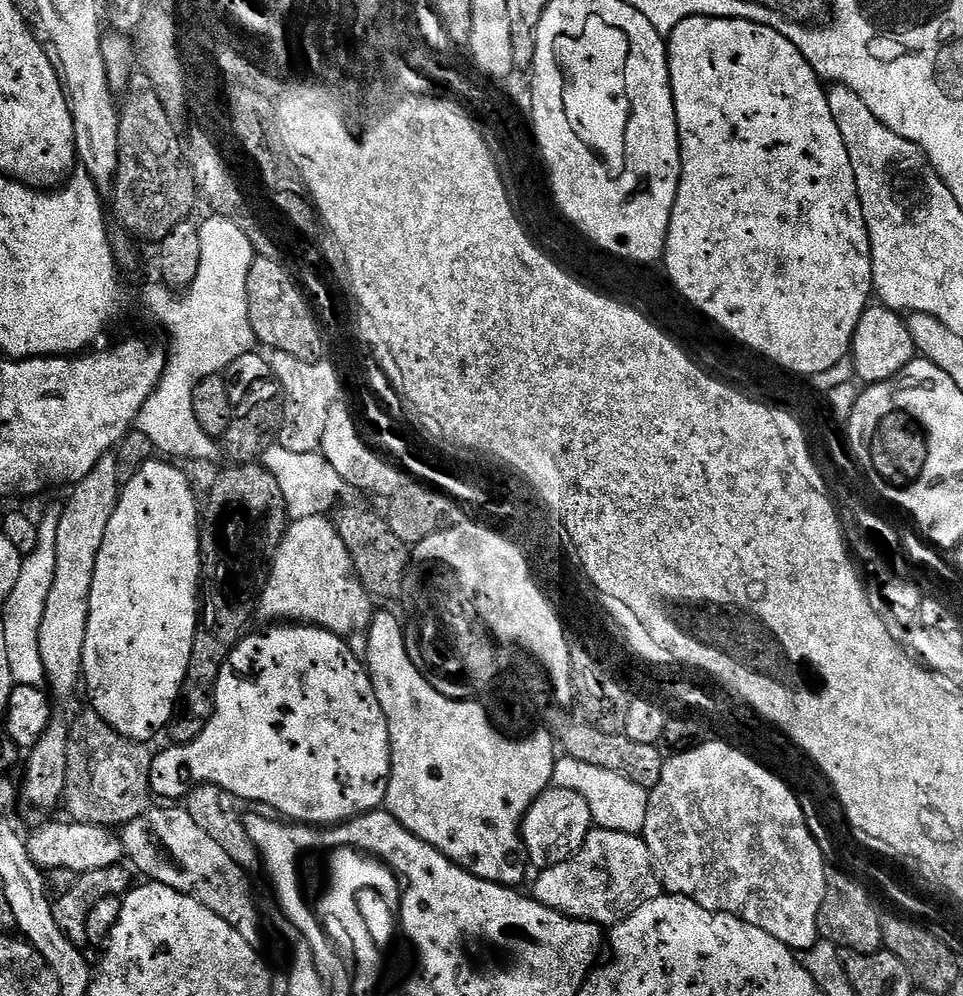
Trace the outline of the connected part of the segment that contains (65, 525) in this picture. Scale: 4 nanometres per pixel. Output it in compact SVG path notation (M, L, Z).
M115 455L103 456L98 466L69 491L72 493L68 505L58 516L58 566L54 570L54 586L50 586L50 598L46 598L42 630L38 632L46 684L57 701L70 699L82 688L82 650L86 646L86 622L90 618L90 588L94 586L94 566L98 562L98 550L102 550L106 526L110 526L110 518L118 506L122 487L120 472L122 468Z

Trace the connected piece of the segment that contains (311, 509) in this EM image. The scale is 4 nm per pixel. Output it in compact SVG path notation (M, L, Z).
M276 442L264 451L262 466L270 474L274 474L274 482L278 482L278 490L282 490L282 498L292 520L331 513L341 503L339 500L350 492L347 482L320 452L294 454L294 450L286 450Z

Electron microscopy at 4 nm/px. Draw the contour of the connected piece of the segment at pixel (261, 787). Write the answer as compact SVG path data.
M284 622L279 626L268 626L265 632L253 631L240 641L239 646L228 657L222 674L216 683L216 708L212 712L210 722L206 722L206 730L198 734L188 744L178 744L167 750L160 750L152 757L150 770L150 786L153 797L164 802L183 801L199 784L222 786L222 790L230 790L241 802L265 803L280 810L285 818L300 826L331 826L353 820L364 812L375 812L384 804L388 793L388 779L392 773L392 747L390 746L390 730L386 726L386 714L382 714L382 706L378 702L378 694L368 677L368 669L360 659L351 653L347 639L336 636L324 628L314 628L295 622Z

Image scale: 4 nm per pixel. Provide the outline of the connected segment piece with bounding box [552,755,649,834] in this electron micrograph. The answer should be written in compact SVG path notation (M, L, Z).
M561 755L554 766L552 784L557 788L577 792L582 798L586 798L592 811L592 819L599 827L619 832L643 833L649 789L630 782L630 778L622 778L622 774L614 774L614 770L586 766L586 762L578 762L578 758Z

